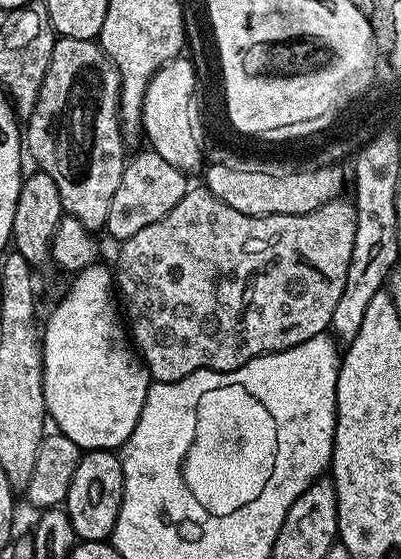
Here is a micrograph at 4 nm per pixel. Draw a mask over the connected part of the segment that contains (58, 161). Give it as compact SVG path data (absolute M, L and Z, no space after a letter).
M58 37L53 43L51 52L51 64L47 68L47 76L43 80L43 88L39 88L39 100L35 100L35 112L27 120L27 125L23 130L23 146L29 154L38 162L40 173L51 176L55 180L55 188L59 188L59 200L62 211L68 217L79 220L87 229L94 232L100 231L107 220L107 212L111 209L111 196L115 196L115 188L119 188L119 180L123 180L123 172L127 161L125 154L127 139L121 133L121 77L115 68L115 64L103 52L103 48L92 38L87 40L75 40L74 38Z

